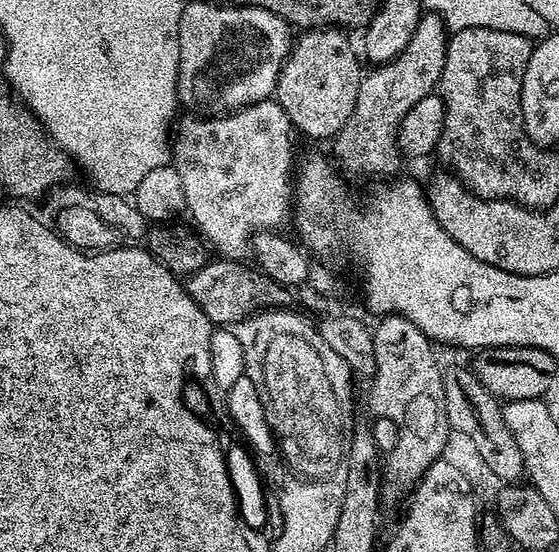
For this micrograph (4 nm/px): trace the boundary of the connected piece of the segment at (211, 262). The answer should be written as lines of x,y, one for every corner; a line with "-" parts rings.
209,259
205,267
190,273
185,284
193,303
197,303
201,311
205,311
205,315
215,327
219,325
234,327
236,323
251,317
254,313
287,311
293,305
293,293
290,288
274,282
258,268
250,269
249,266
242,265
239,259

